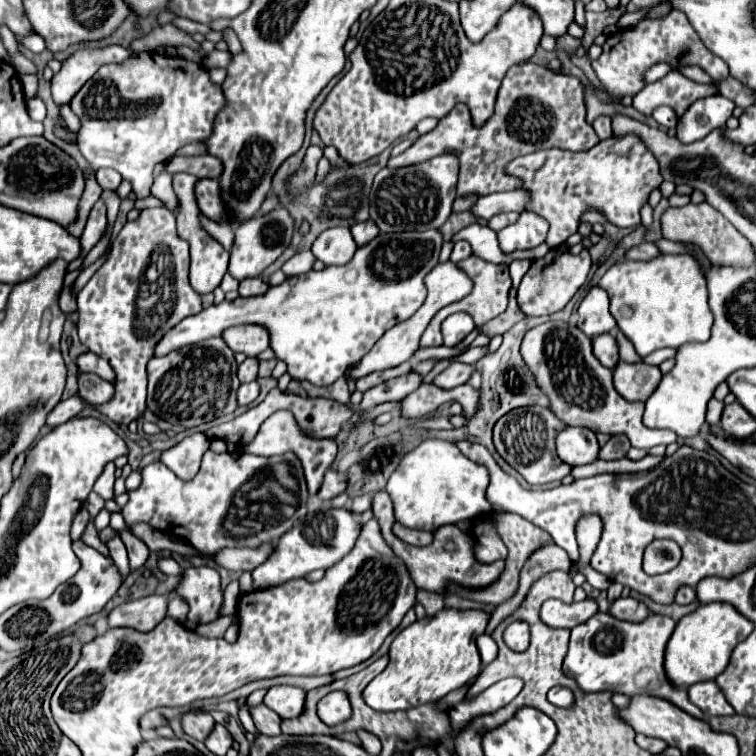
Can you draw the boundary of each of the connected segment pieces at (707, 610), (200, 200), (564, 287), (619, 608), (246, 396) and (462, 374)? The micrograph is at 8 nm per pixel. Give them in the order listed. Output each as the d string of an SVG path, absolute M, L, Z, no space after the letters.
M715 602L711 606L701 604L695 612L683 616L677 622L677 628L673 636L667 642L665 648L665 674L669 682L677 688L689 688L691 684L715 680L723 668L727 668L733 648L745 640L755 624L747 622L747 618L735 614L731 606L723 606L721 602Z
M213 178L197 180L195 198L201 214L205 214L207 218L217 222L227 218L227 210L223 208L223 202L219 198L219 180L213 180Z
M563 244L549 250L549 254L545 258L535 260L529 272L523 276L517 290L519 308L527 316L547 316L563 310L565 304L575 296L575 292L587 280L589 268L591 268L591 256L587 250L581 250L581 254L575 254L575 256L569 254L569 248L565 248Z
M617 598L609 606L609 614L617 620L633 620L639 622L641 618L649 616L649 610L645 608L643 602L637 602L635 598Z
M251 382L251 384L241 384L237 398L239 398L239 406L247 406L251 404L255 398L259 396L259 384Z
M453 362L439 376L435 376L431 384L435 384L437 388L443 388L443 390L449 390L449 388L465 384L469 380L469 376L471 376L473 370L475 370L475 366L471 366L471 364Z

